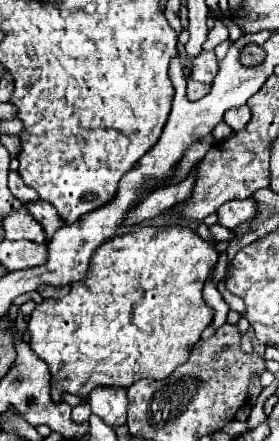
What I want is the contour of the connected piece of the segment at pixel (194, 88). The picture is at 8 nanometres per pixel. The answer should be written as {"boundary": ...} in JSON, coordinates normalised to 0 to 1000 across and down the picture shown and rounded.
{"boundary":[[[688,177],[674,181],[674,222],[681,227],[717,227],[724,218],[738,218],[753,209],[753,195],[746,190],[717,190],[717,186],[695,186]]]}

